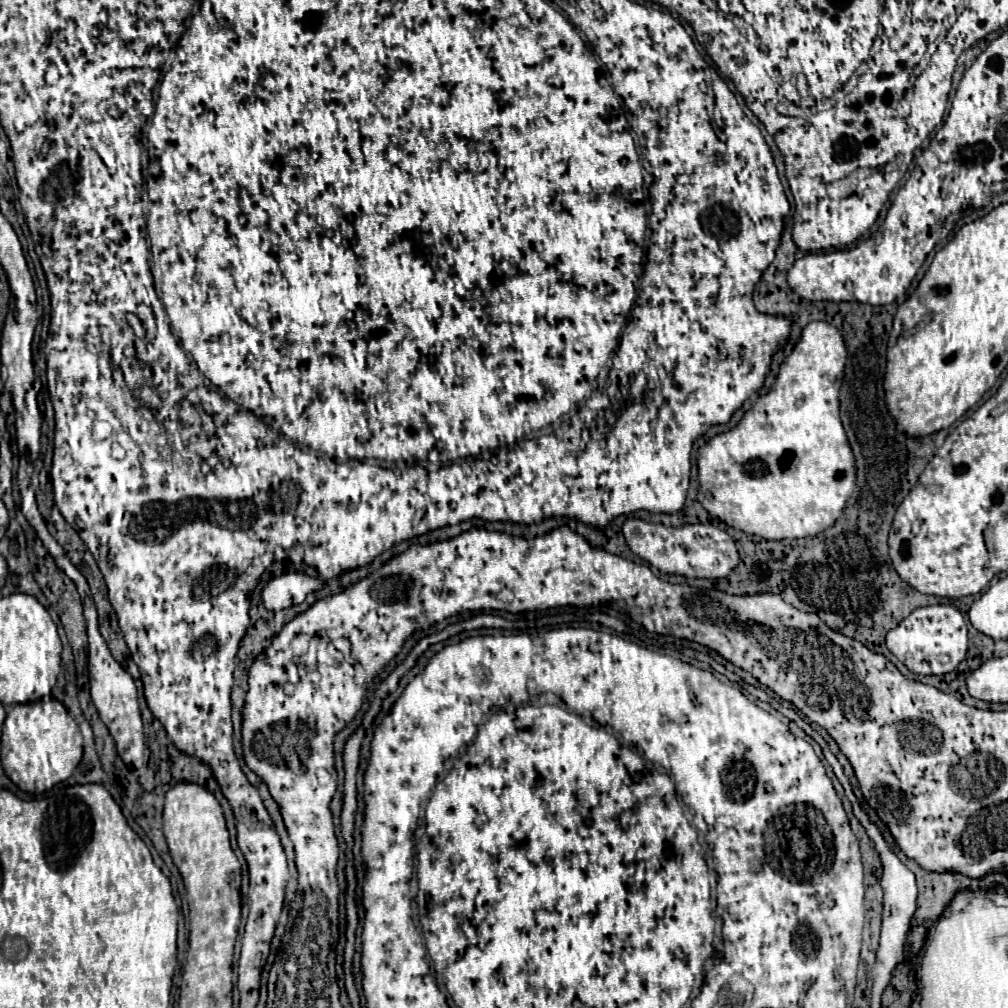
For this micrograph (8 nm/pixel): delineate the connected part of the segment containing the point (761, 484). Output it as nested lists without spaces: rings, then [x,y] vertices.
[[[810,322],[804,330],[800,340],[796,342],[794,350],[784,358],[784,362],[780,364],[780,372],[776,382],[772,384],[772,388],[758,396],[758,400],[752,404],[752,408],[740,418],[740,422],[728,430],[728,432],[720,432],[714,438],[710,438],[702,448],[698,448],[696,452],[696,462],[698,462],[698,502],[710,512],[712,518],[722,520],[724,524],[742,530],[746,534],[756,534],[760,538],[766,540],[784,540],[784,538],[806,538],[806,536],[816,536],[816,532],[822,532],[824,528],[832,526],[836,522],[836,518],[840,516],[840,512],[844,510],[852,488],[856,484],[856,468],[854,468],[854,456],[852,456],[852,448],[848,444],[848,438],[844,434],[844,428],[840,424],[840,406],[838,406],[838,392],[840,392],[840,376],[844,376],[844,360],[846,360],[846,348],[844,348],[844,340],[840,336],[840,332],[830,326],[828,322]]]

